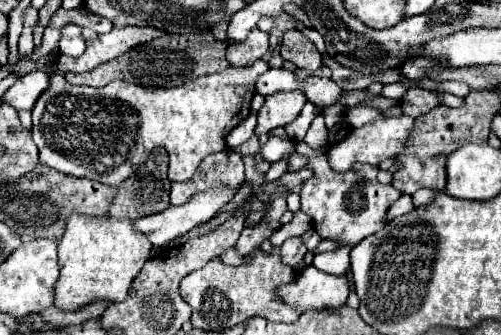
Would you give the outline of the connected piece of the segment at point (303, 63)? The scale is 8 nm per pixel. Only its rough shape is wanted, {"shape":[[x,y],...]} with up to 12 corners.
{"shape":[[287,30],[281,56],[315,72],[323,58],[299,30]]}

